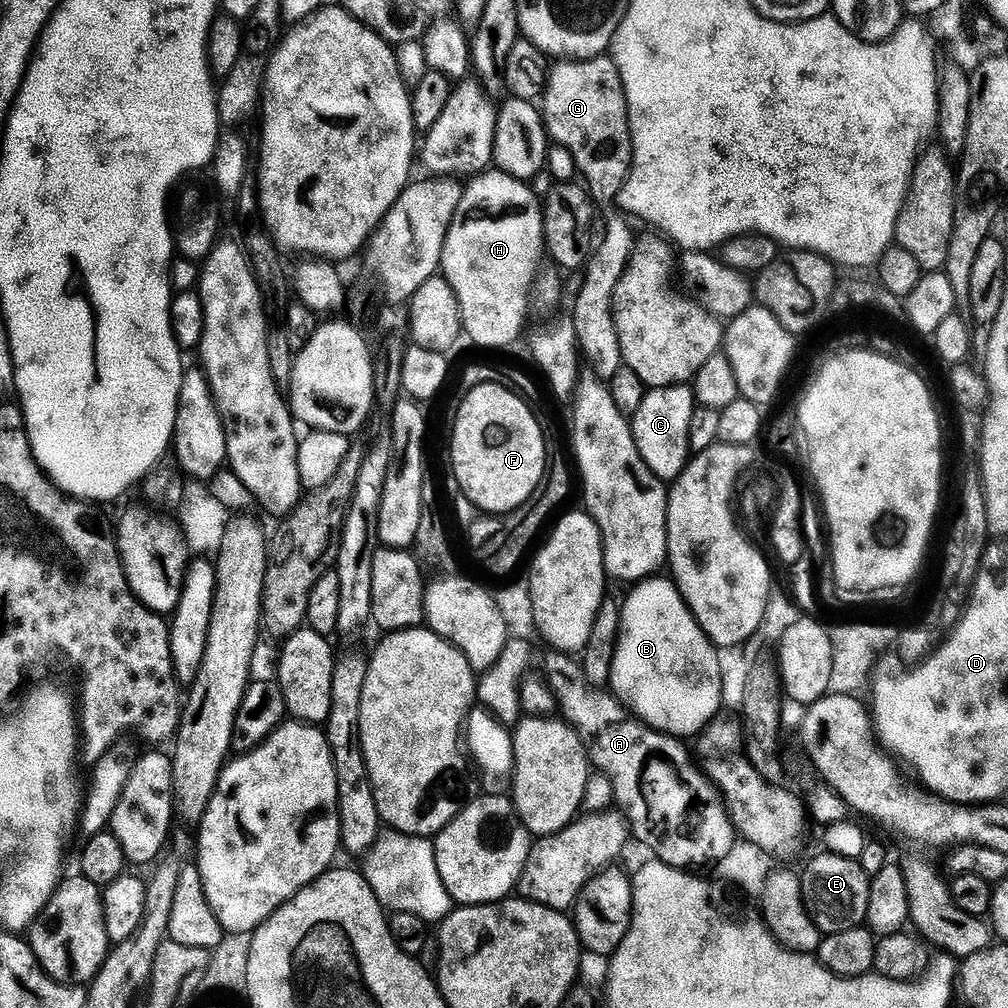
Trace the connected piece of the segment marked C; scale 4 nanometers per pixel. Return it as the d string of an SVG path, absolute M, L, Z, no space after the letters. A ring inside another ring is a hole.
M675 384L673 388L653 388L645 391L642 406L638 406L636 415L631 417L630 423L638 454L658 479L674 482L688 465L690 418L697 407L696 395L688 384Z

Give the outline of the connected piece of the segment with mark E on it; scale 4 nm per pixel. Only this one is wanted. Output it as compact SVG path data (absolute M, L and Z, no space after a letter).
M831 854L816 856L800 876L804 905L810 918L821 933L831 934L842 930L854 930L867 921L872 881L859 860Z

